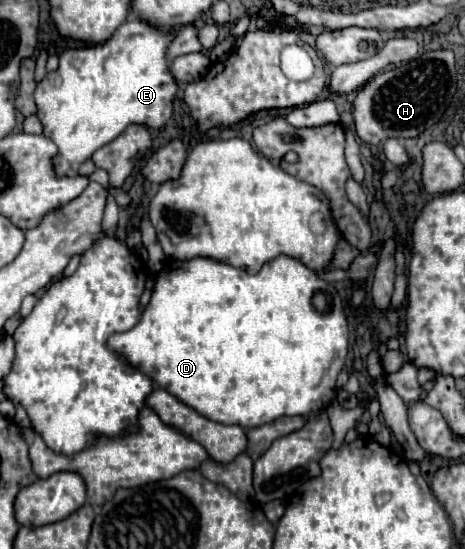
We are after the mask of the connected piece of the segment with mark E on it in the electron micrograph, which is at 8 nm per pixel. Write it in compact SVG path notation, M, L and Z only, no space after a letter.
M132 16L104 44L70 48L60 56L58 70L48 72L34 92L38 118L44 126L44 136L54 140L54 144L58 146L56 172L60 172L60 176L78 176L80 164L88 160L96 152L96 148L102 148L104 144L120 136L130 124L162 128L168 122L178 92L178 84L170 72L170 60L166 58L166 50L170 48L174 38L176 32L164 32L150 22Z

